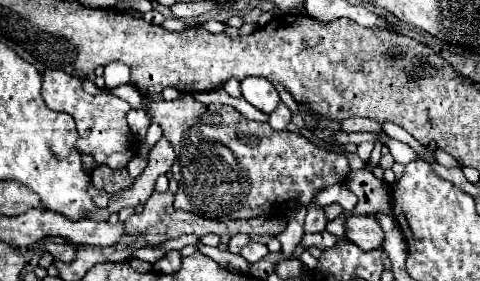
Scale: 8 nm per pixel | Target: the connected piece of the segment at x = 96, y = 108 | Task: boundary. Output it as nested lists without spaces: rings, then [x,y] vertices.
[[[60,69],[44,71],[42,97],[50,109],[66,111],[76,119],[78,133],[80,133],[78,151],[94,155],[96,163],[118,169],[118,167],[126,167],[126,163],[136,155],[138,139],[136,139],[136,135],[132,135],[132,131],[126,123],[126,113],[130,111],[130,105],[124,99],[120,99],[112,93],[90,95],[82,89],[82,79],[70,77],[68,73],[64,73]]]

